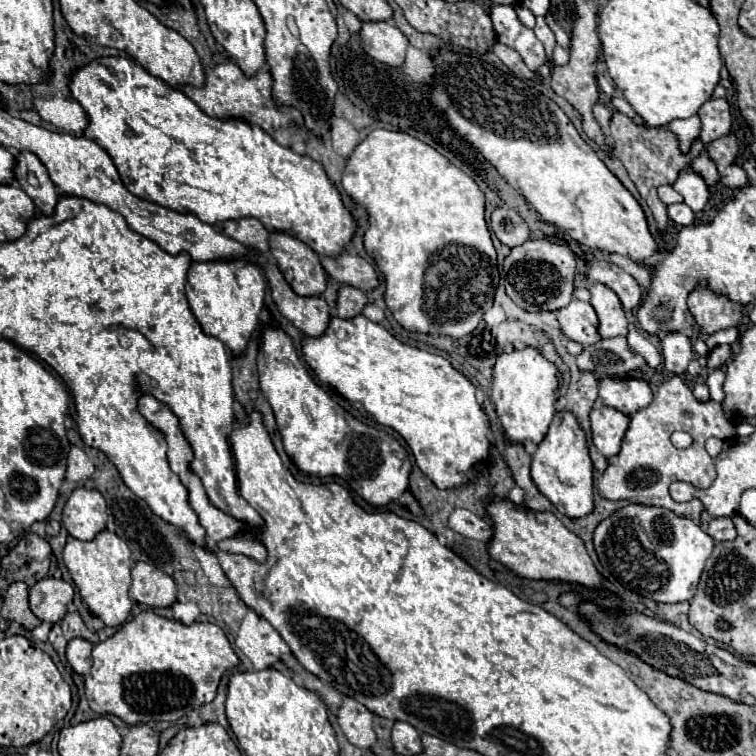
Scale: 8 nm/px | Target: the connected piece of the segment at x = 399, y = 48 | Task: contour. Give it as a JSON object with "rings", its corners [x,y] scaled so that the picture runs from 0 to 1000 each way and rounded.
{"rings":[[[483,28],[478,33],[478,60],[488,75],[528,89],[536,81],[541,54],[515,28]]]}

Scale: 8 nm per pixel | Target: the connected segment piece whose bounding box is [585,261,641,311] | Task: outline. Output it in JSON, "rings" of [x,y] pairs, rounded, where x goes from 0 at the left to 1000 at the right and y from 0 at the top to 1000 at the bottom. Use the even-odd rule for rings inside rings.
{"rings":[[[784,345],[784,348],[779,348],[774,366],[779,372],[787,372],[787,374],[792,372],[792,374],[803,377],[806,382],[811,382],[827,409],[840,411],[845,406],[845,401],[848,401],[845,374],[832,361],[819,356],[816,351],[803,348],[803,345]]]}

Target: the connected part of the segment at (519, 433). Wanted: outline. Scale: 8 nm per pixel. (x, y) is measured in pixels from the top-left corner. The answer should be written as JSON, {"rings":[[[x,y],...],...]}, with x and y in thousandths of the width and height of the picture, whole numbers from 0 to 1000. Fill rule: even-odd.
{"rings":[[[694,459],[689,464],[663,467],[652,485],[652,507],[649,507],[649,528],[655,533],[657,554],[665,567],[668,586],[692,589],[694,583],[716,586],[721,570],[734,552],[734,530],[739,512],[739,491],[731,480],[726,480],[716,464],[705,459]]]}

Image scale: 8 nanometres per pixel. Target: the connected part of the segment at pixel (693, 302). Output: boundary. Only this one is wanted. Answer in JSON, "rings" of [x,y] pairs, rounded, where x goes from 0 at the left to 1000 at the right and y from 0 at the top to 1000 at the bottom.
{"rings":[[[922,377],[909,393],[911,411],[917,414],[922,430],[933,440],[946,440],[954,435],[975,433],[983,417],[983,403],[967,398],[962,390],[946,388],[933,377]]]}

